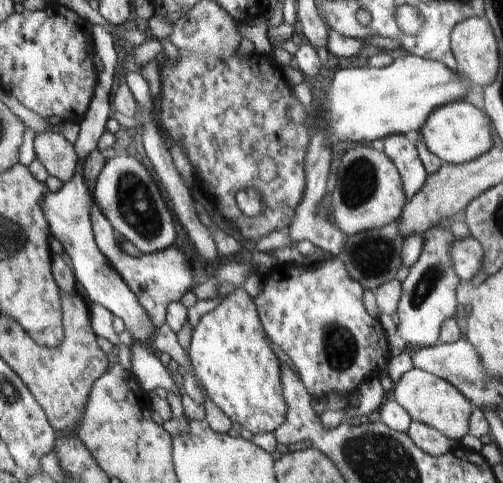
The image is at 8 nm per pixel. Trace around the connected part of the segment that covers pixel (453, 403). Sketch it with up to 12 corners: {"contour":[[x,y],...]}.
{"contour":[[414,368],[391,398],[451,440],[469,434],[474,405],[455,385]]}

